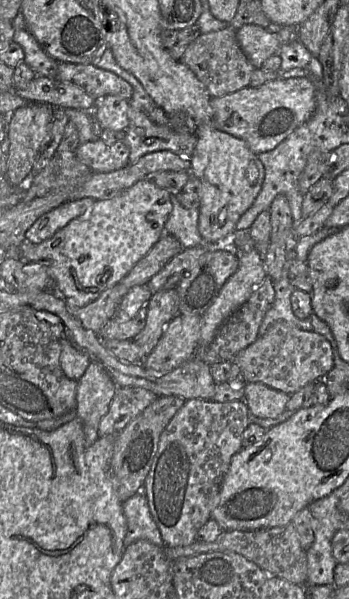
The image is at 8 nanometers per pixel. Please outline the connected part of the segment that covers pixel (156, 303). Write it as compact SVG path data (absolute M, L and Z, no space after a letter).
M176 288L153 294L147 308L146 324L133 338L143 352L143 357L147 357L152 352L167 324L179 313L179 296Z

